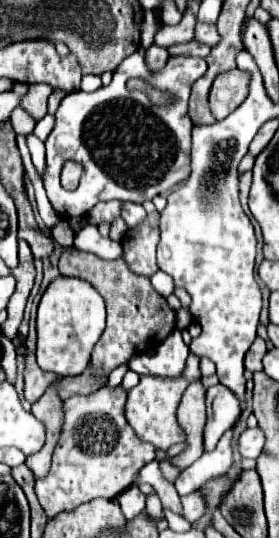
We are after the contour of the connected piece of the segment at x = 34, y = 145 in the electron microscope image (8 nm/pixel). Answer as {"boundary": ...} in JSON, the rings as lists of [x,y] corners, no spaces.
{"boundary":[[[27,135],[27,145],[29,145],[29,152],[31,159],[33,159],[33,165],[35,165],[35,169],[37,169],[37,175],[43,177],[43,173],[45,173],[43,169],[47,167],[44,142],[39,141],[39,139],[33,137],[33,135]]]}

